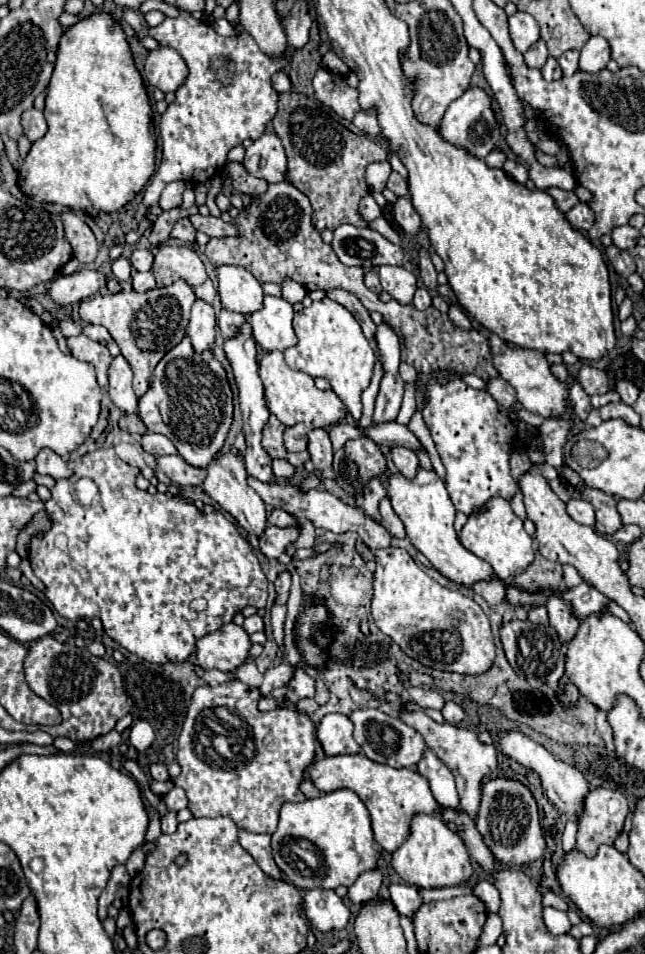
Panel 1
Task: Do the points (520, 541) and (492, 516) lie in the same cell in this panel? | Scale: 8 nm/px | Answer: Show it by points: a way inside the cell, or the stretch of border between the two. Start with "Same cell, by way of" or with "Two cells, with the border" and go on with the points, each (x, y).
Same cell, by way of (518, 543), (493, 531)

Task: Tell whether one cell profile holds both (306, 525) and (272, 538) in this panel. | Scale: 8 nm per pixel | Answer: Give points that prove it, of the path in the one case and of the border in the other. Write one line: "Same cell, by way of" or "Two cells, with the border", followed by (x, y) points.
Two cells, with the border (285, 552), (289, 545), (297, 541), (301, 533), (301, 527), (299, 524)

